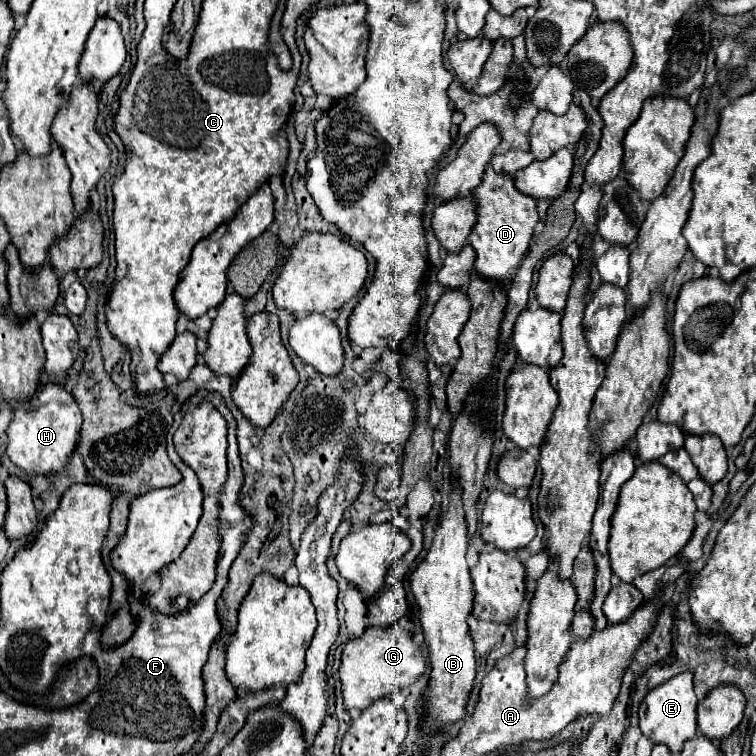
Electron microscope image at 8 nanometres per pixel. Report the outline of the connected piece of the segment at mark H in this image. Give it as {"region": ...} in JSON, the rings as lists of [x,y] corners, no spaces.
{"region":[[[42,385],[34,399],[22,403],[14,411],[14,419],[8,427],[6,455],[10,461],[26,471],[28,475],[52,475],[66,469],[78,443],[78,433],[82,427],[82,415],[74,397],[58,385]]]}

